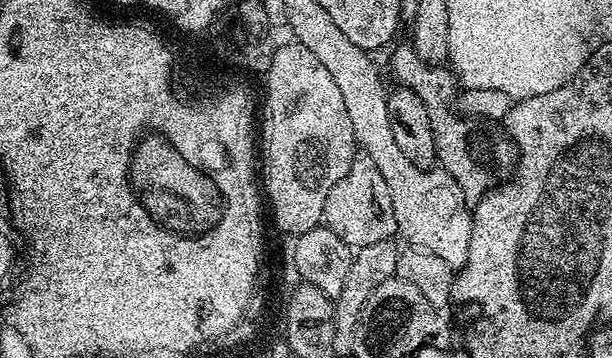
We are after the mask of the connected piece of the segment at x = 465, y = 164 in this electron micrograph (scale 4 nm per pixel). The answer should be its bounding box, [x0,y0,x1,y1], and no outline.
[390,45,516,205]

